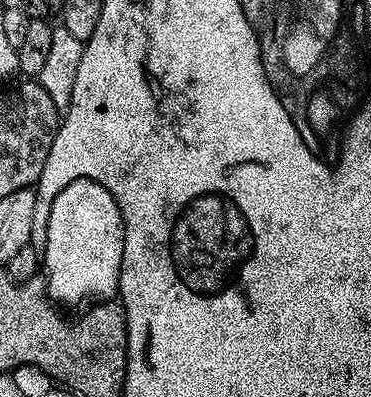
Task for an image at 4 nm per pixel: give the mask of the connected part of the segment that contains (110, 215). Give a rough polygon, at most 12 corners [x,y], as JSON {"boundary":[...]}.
{"boundary":[[88,178],[55,195],[42,251],[59,304],[113,298],[115,199]]}

